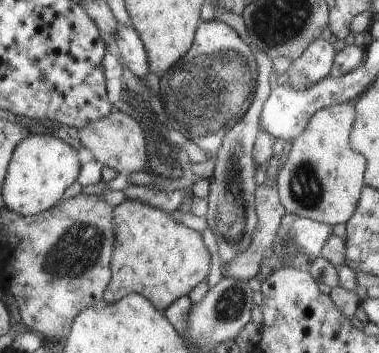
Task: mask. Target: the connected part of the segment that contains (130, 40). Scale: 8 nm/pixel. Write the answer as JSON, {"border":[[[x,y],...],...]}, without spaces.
{"border":[[[133,26],[118,27],[115,48],[124,58],[127,68],[138,78],[150,74],[144,45],[138,38],[138,31]]]}

